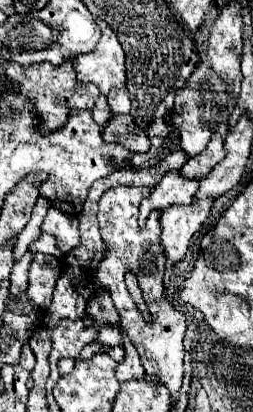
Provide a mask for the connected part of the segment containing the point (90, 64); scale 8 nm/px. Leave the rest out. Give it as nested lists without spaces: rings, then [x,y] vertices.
[[[104,21],[96,23],[102,29],[102,37],[90,53],[76,57],[76,73],[80,83],[94,83],[102,95],[108,95],[112,89],[126,87],[124,51],[116,33]]]

